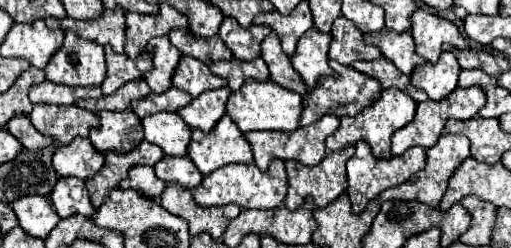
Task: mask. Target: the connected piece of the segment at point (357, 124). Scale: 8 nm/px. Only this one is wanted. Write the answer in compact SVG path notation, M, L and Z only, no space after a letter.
M384 88L382 94L378 96L378 100L374 100L366 110L358 112L356 116L340 118L338 130L330 138L326 138L326 148L342 150L342 146L356 144L358 140L366 140L376 158L392 158L390 138L398 128L406 126L406 122L410 122L414 118L414 114L416 114L416 102L408 94L402 94L402 90L396 90L396 88Z

